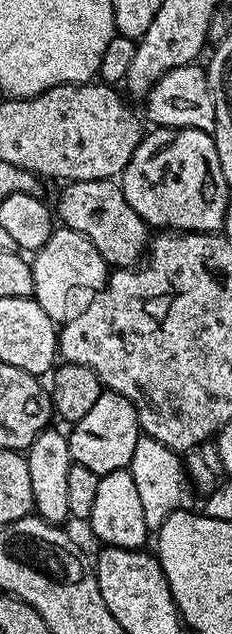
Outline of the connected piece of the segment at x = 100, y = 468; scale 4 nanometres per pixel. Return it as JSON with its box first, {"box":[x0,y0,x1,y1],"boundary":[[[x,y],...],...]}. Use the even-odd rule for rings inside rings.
{"box":[68,390,140,477],"boundary":[[[103,390],[100,398],[96,398],[92,410],[88,410],[88,414],[84,414],[84,418],[80,418],[69,429],[68,439],[71,461],[88,466],[88,470],[95,472],[98,477],[121,468],[129,469],[132,454],[136,454],[136,442],[140,439],[134,404],[120,394]]]}

